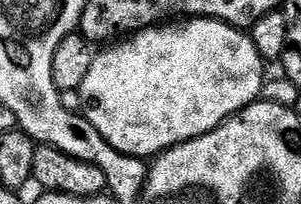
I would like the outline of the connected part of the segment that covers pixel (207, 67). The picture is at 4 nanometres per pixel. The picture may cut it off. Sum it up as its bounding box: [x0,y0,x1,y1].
[80,17,267,160]

